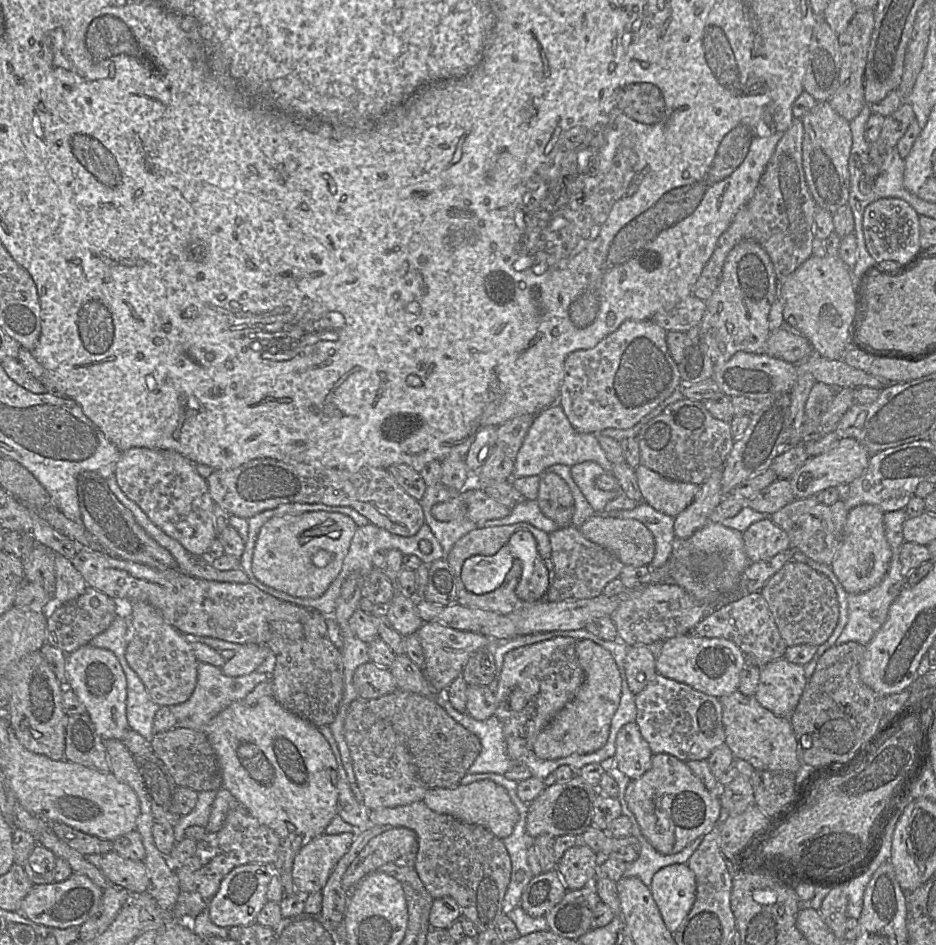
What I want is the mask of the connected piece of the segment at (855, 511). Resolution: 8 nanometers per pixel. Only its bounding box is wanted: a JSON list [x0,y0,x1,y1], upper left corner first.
[831,504,891,594]

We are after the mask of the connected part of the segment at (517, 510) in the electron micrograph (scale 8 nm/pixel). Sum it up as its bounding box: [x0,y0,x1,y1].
[476,500,559,534]

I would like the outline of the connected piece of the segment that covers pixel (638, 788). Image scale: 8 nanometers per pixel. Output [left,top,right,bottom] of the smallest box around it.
[625,753,724,855]

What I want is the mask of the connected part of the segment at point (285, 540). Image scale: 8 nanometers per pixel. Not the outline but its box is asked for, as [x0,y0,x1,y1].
[252,511,357,596]

